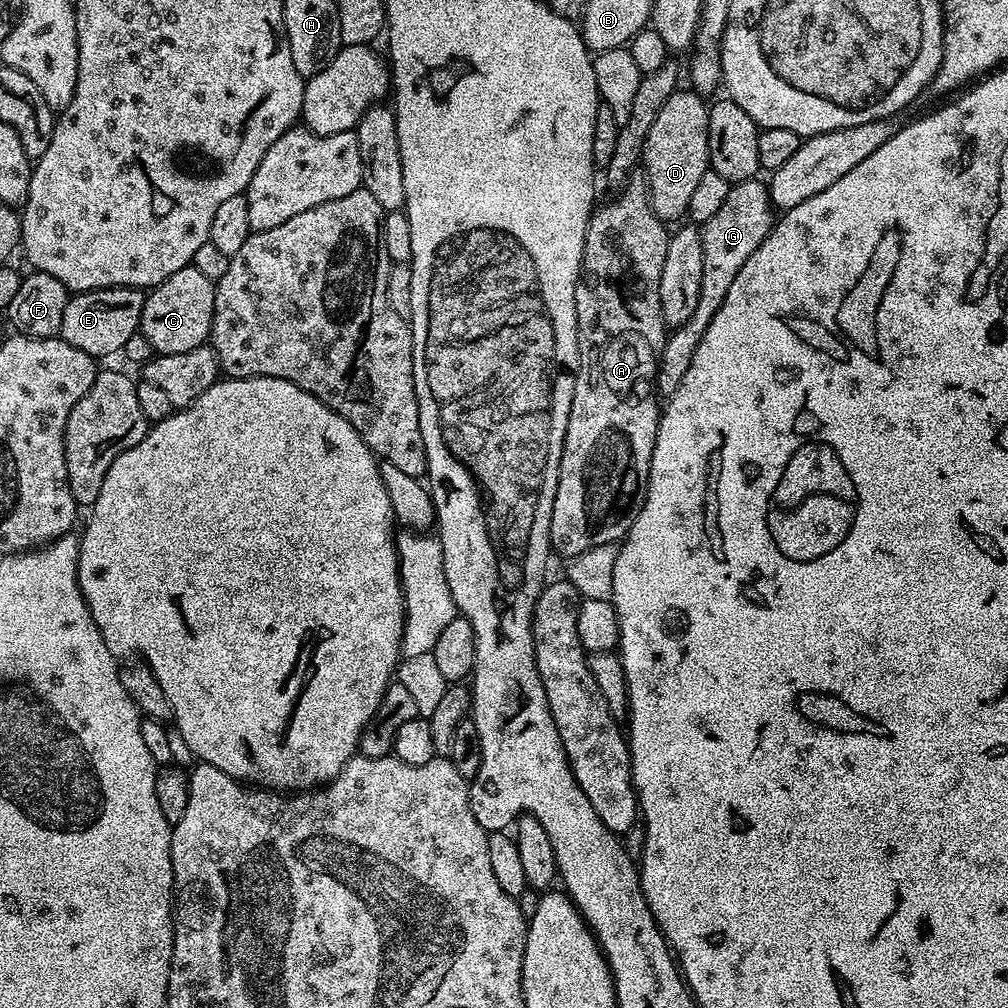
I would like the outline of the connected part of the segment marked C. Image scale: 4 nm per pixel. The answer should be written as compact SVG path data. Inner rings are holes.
M191 266L178 270L145 295L139 332L150 342L153 353L186 354L211 337L215 297L216 285L206 274Z

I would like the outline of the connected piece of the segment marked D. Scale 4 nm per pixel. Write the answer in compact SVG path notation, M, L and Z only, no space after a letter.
M678 90L666 98L650 134L642 157L642 172L648 186L648 199L656 217L665 222L683 217L690 206L690 197L708 166L708 110L705 97L699 92Z

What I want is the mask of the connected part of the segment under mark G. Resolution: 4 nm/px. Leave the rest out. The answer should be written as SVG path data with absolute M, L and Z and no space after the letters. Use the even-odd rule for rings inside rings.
M760 178L743 180L741 184L733 184L730 194L726 194L726 203L722 210L714 214L700 228L700 241L702 242L702 290L698 294L698 306L694 314L679 328L675 329L665 339L664 348L660 351L660 367L656 373L656 390L661 397L667 398L678 390L686 370L690 370L690 362L694 359L694 350L698 350L698 342L702 342L702 334L706 326L718 314L718 306L722 306L722 298L726 298L726 290L738 278L738 270L746 266L746 258L762 246L762 242L770 234L774 223L774 205L768 195L768 184Z

